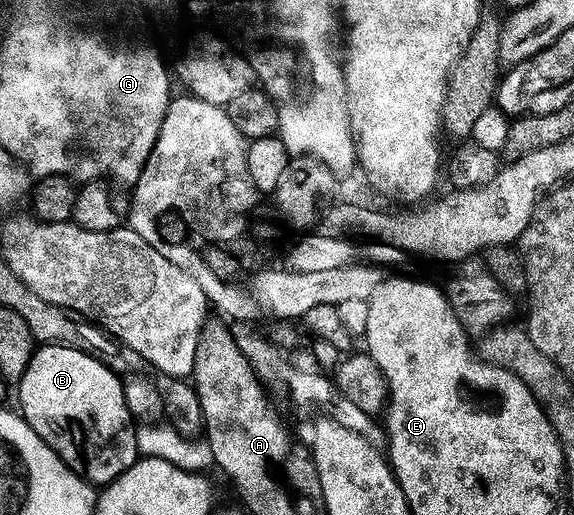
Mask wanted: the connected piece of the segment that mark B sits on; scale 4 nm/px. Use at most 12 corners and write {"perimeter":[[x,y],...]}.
{"perimeter":[[70,344],[36,347],[25,423],[92,485],[135,464],[123,381]]}

